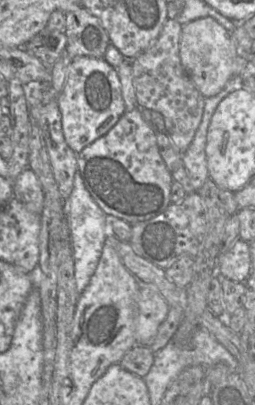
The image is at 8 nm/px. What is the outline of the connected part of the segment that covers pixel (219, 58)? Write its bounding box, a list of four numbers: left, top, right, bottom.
[179,16,234,98]

